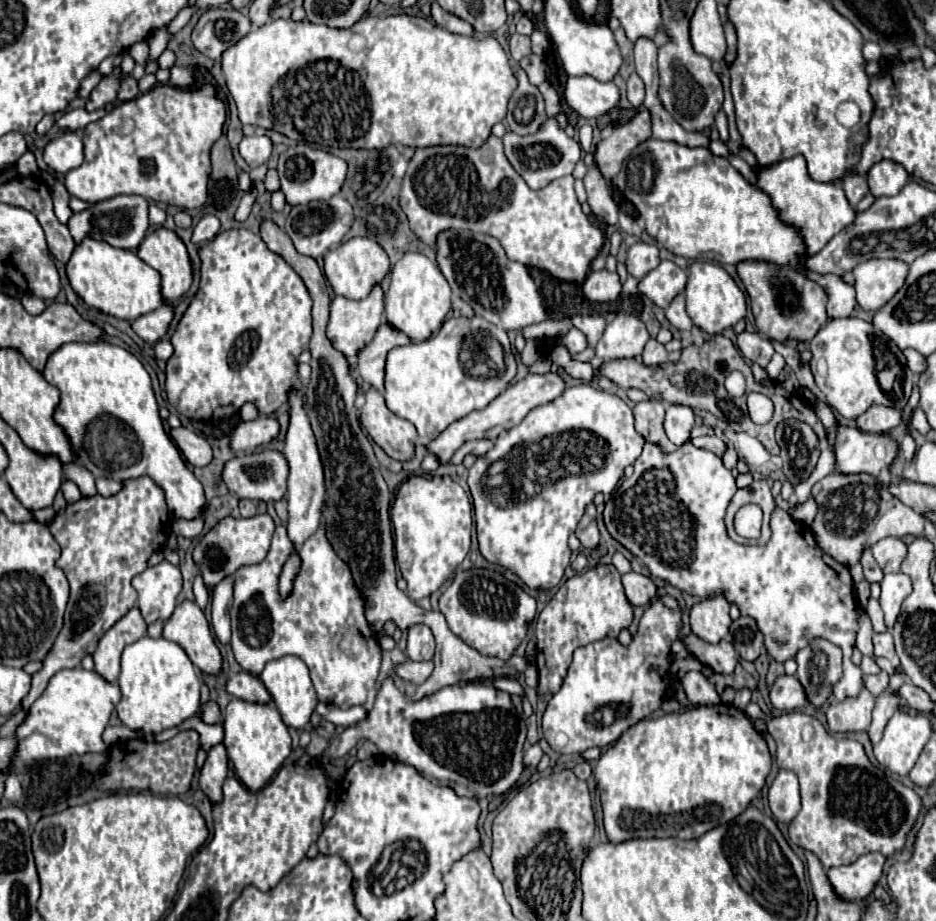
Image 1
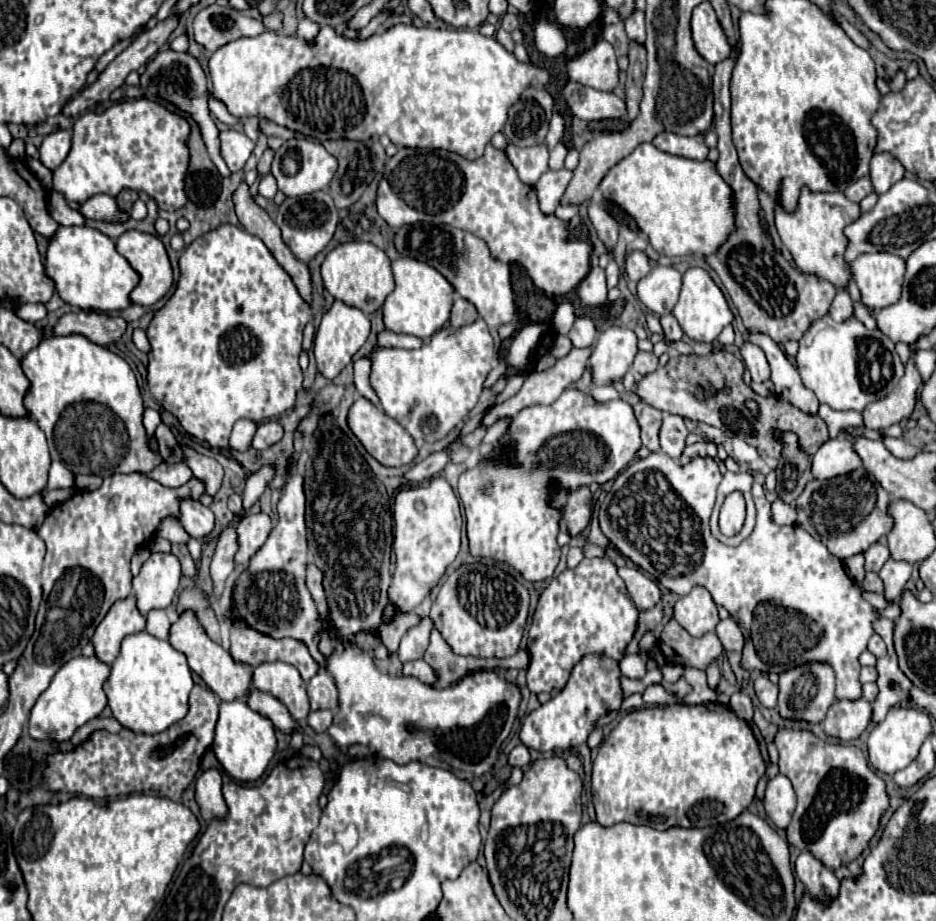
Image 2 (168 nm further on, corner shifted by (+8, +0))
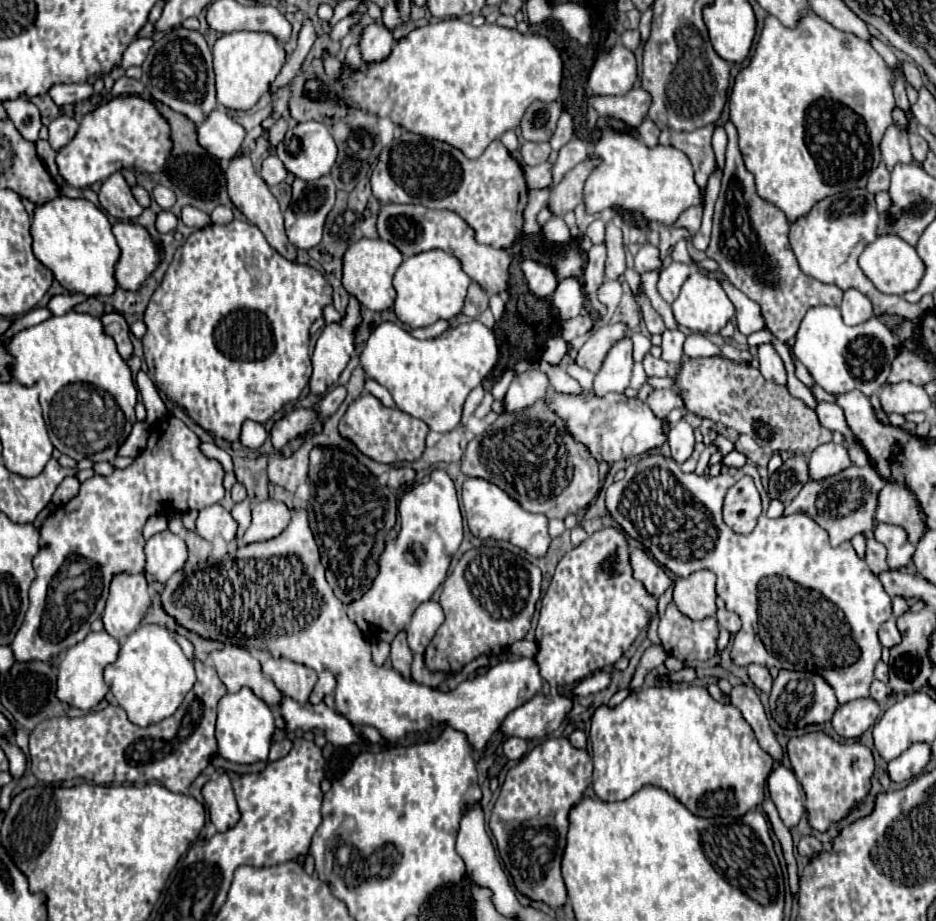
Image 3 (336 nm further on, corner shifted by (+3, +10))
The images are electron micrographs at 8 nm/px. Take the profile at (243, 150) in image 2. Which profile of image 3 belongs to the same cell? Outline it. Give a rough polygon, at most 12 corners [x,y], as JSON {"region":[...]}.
{"region":[[222,106],[198,126],[198,142],[222,162],[246,130]]}

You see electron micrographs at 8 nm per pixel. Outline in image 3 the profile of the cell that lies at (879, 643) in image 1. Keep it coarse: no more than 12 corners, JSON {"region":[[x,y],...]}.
{"region":[[894,618],[880,626],[882,646],[892,648],[900,642]]}

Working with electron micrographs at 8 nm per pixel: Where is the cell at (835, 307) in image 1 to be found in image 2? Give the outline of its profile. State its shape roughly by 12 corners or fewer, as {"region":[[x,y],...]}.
{"region":[[839,290],[829,316],[835,322],[853,318],[853,300]]}

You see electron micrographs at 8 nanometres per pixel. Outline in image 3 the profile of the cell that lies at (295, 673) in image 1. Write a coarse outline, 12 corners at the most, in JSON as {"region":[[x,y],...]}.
{"region":[[272,658],[262,672],[296,702],[308,702],[318,680],[304,664]]}

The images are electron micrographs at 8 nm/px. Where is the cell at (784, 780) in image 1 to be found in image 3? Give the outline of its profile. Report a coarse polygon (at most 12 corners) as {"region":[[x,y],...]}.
{"region":[[782,764],[768,792],[786,828],[796,826],[804,802],[794,772]]}

